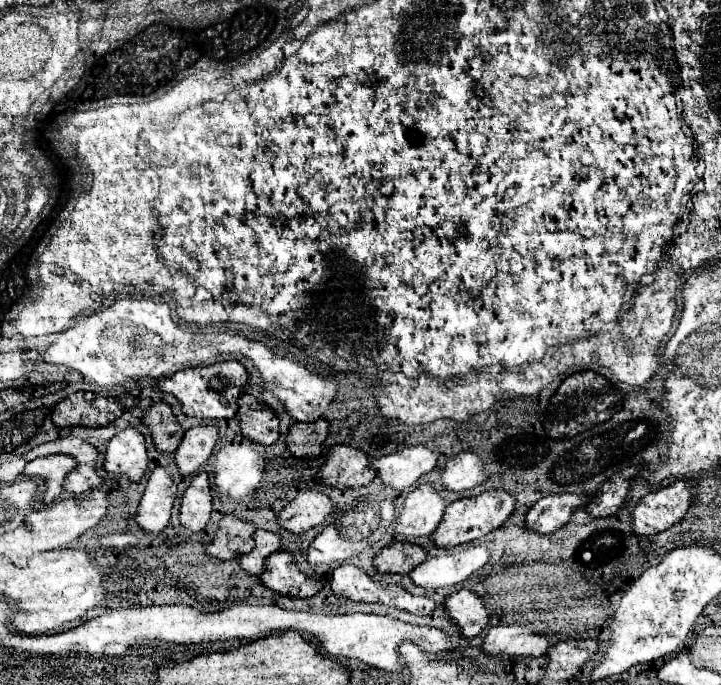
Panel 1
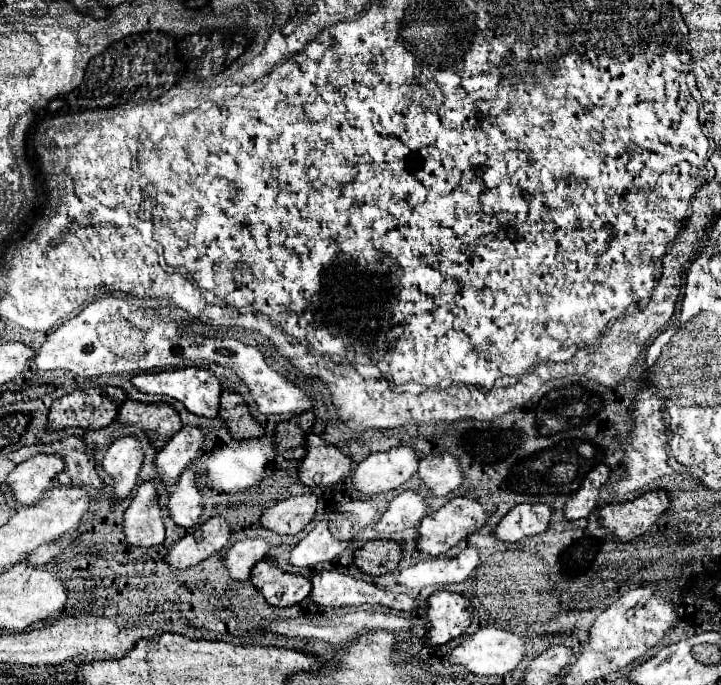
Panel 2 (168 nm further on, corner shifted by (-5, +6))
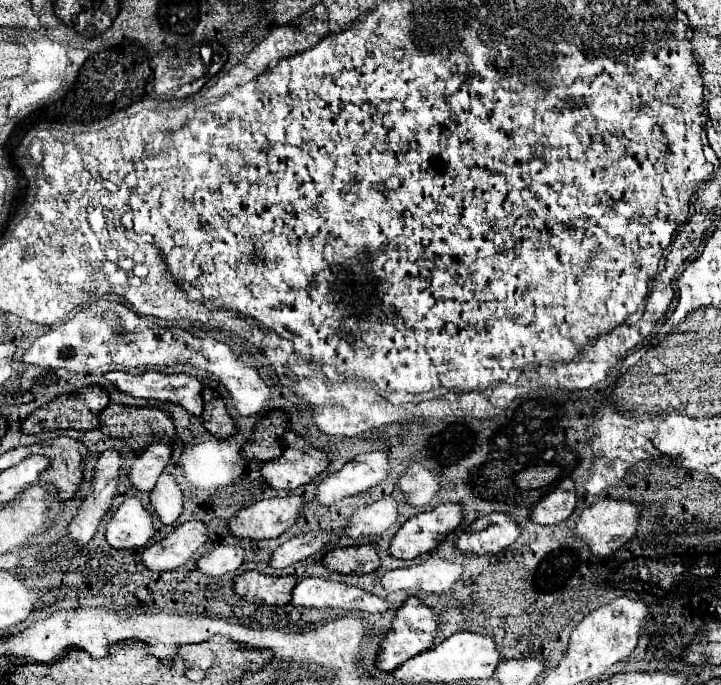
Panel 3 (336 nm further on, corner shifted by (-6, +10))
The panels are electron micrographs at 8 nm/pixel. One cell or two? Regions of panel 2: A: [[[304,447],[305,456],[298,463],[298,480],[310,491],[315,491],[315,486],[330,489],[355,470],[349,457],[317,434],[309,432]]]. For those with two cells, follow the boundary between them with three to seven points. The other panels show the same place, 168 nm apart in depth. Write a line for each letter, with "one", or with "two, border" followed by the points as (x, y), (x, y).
A: one

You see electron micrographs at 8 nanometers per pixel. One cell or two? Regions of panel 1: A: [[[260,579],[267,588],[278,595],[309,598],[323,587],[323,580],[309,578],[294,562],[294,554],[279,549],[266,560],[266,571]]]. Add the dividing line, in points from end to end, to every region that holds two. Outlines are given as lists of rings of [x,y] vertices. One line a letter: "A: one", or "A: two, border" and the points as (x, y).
A: one

